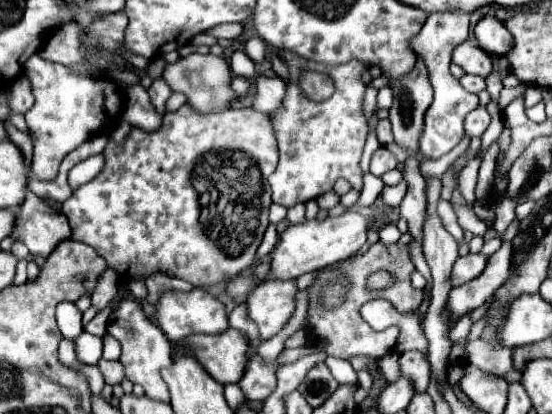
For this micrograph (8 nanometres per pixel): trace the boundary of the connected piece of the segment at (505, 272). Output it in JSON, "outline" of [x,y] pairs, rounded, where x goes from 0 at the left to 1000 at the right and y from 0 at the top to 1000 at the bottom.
{"outline":[[[915,582],[904,606],[897,606],[886,621],[886,645],[879,645],[879,655],[864,674],[857,674],[835,693],[817,698],[817,708],[813,708],[817,771],[821,766],[832,771],[846,751],[857,751],[861,742],[875,737],[879,722],[893,703],[900,703],[911,684],[922,679],[926,621],[929,621],[929,592],[926,592],[926,582]]]}

